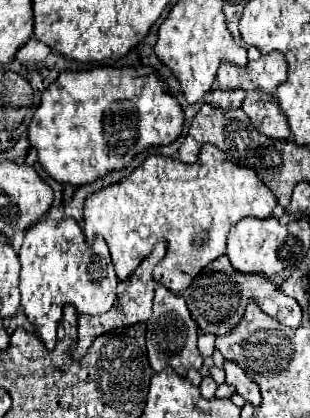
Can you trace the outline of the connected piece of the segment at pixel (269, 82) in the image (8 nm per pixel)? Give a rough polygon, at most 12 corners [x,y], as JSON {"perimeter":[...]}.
{"perimeter":[[278,53],[248,67],[222,63],[216,89],[260,89],[274,95],[288,77]]}

